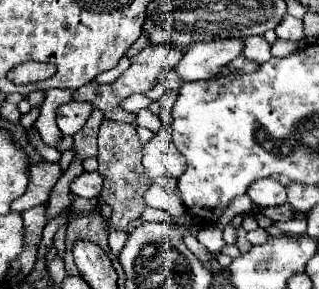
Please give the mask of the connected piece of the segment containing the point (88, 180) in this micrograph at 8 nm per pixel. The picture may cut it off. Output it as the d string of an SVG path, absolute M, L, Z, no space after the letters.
M82 173L70 185L70 191L84 199L96 199L100 195L100 189L102 189L102 177L98 173Z

